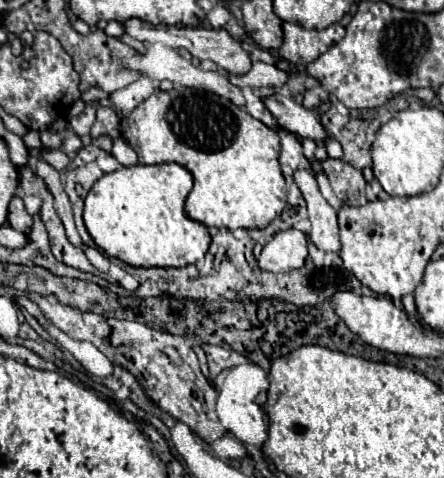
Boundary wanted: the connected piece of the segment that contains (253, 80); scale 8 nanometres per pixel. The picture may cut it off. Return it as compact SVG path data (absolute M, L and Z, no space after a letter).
M254 62L252 68L238 76L238 74L232 74L232 72L224 72L224 68L218 68L220 74L228 76L228 80L232 80L232 84L236 84L238 88L262 88L262 86L268 86L268 88L280 88L288 82L290 74L272 66L272 64L264 64L264 62Z

